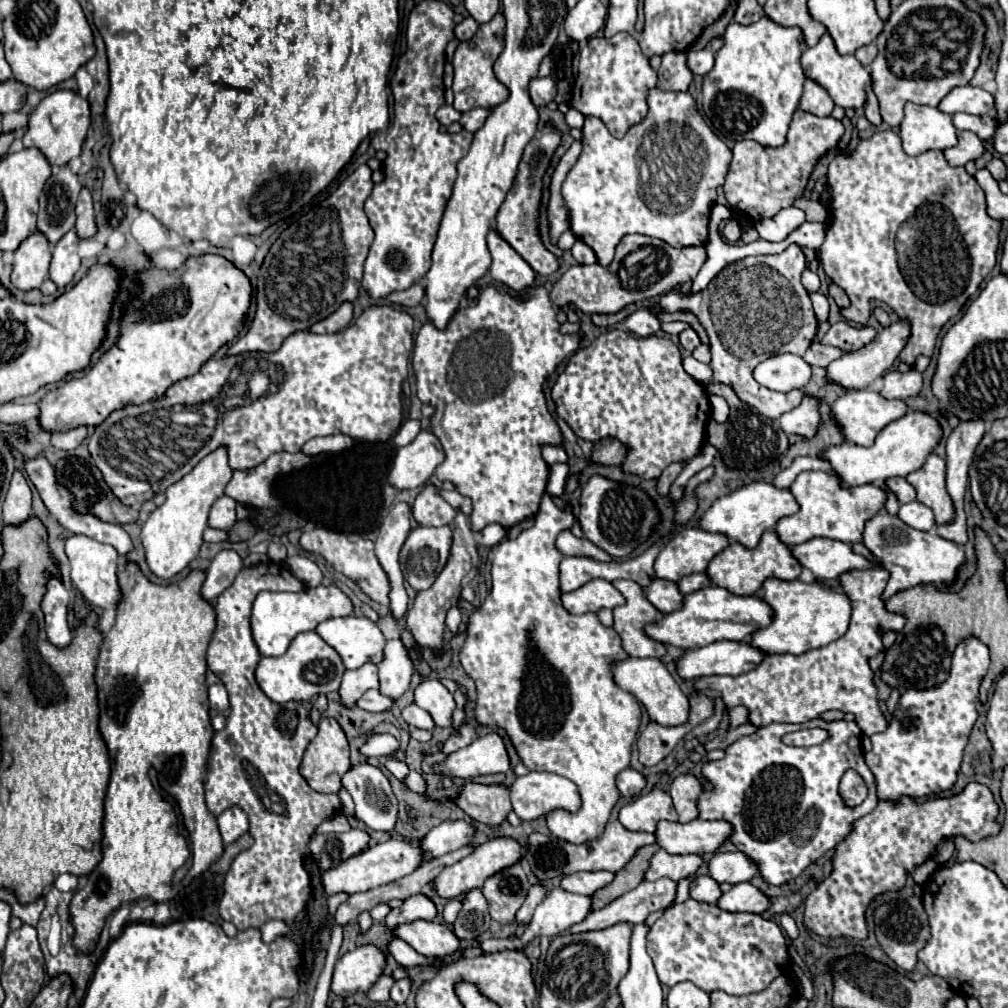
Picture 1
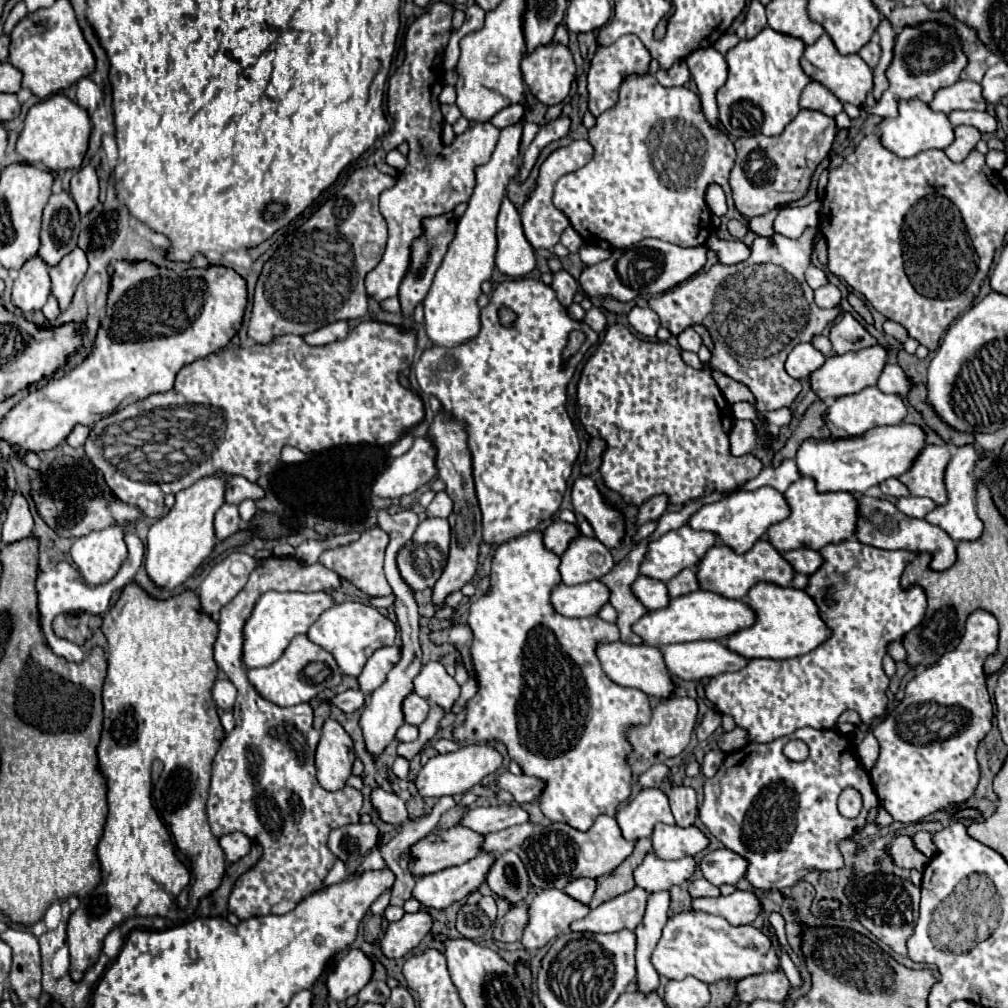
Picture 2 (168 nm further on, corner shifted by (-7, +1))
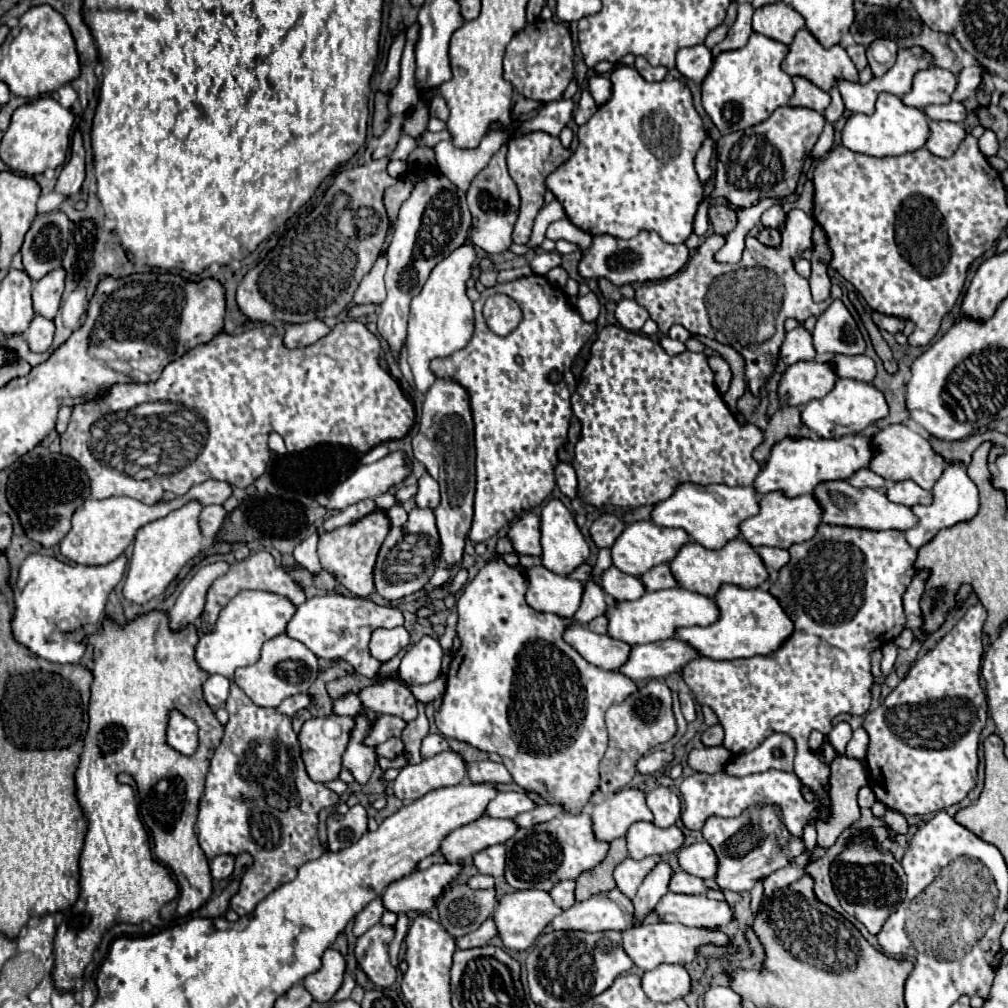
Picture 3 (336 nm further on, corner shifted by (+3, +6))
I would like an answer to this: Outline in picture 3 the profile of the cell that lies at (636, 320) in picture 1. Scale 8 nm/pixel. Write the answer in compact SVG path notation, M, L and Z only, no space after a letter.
M621 299L615 309L615 319L627 331L641 331L649 313L635 299Z

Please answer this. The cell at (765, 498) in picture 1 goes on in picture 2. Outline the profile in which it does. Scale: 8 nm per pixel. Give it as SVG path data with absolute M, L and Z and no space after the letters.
M763 486L759 490L753 492L735 492L719 502L707 504L703 508L699 508L691 518L689 518L689 526L693 530L707 530L707 532L715 532L719 536L719 540L733 548L737 554L745 554L753 548L753 544L765 536L765 532L785 520L791 514L791 508L785 500L785 496L781 492L777 492L771 486Z

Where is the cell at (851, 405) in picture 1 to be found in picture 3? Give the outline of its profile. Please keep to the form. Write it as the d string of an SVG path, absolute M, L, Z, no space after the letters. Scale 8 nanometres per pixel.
M837 379L835 387L821 399L811 399L803 411L801 421L805 427L815 431L823 439L841 439L845 435L853 435L889 415L889 407L881 391L877 391L871 383L853 381L853 379Z

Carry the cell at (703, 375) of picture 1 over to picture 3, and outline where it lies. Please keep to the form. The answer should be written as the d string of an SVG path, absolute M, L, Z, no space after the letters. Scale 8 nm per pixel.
M659 337L659 341L657 341L661 347L663 347L663 351L665 353L669 353L669 355L679 355L679 353L683 353L685 351L685 345L681 343L681 341L677 341L677 339L669 339L669 337Z

